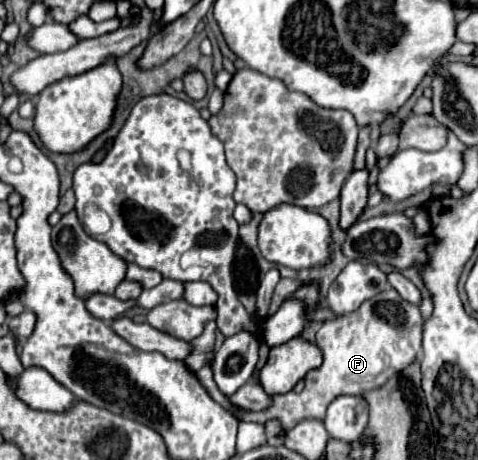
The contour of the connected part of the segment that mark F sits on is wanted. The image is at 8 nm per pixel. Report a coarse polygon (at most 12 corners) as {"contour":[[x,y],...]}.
{"contour":[[383,290],[323,322],[301,394],[237,418],[285,432],[383,386],[421,350],[419,308]]}

